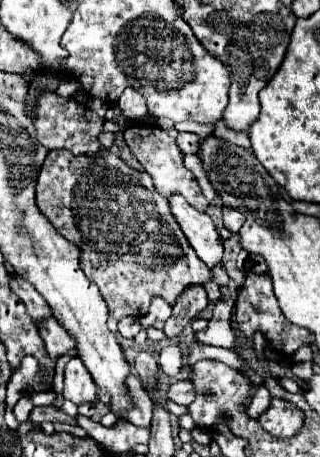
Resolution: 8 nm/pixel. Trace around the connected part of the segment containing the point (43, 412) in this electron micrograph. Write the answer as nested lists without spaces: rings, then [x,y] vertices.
[[[49,405],[49,407],[35,407],[31,413],[31,421],[35,423],[43,423],[43,421],[51,421],[51,423],[69,423],[69,425],[77,425],[75,417],[65,415],[61,409]]]

